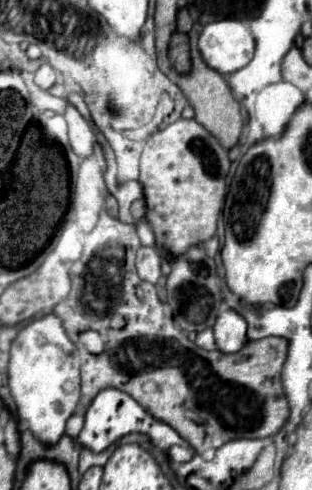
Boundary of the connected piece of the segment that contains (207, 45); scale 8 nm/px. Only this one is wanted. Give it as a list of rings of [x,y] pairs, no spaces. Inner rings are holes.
[[[221,19],[203,27],[199,37],[199,51],[205,63],[227,75],[245,67],[253,57],[255,41],[245,25],[239,19]]]

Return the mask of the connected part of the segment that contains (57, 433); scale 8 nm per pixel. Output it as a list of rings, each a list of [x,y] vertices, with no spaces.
[[[49,311],[31,319],[19,335],[11,343],[9,353],[9,389],[17,403],[17,413],[21,419],[29,421],[29,429],[35,433],[37,439],[45,443],[57,443],[59,437],[65,433],[65,421],[73,415],[75,405],[79,401],[79,367],[75,367],[75,343],[67,337],[63,323],[57,313]]]

